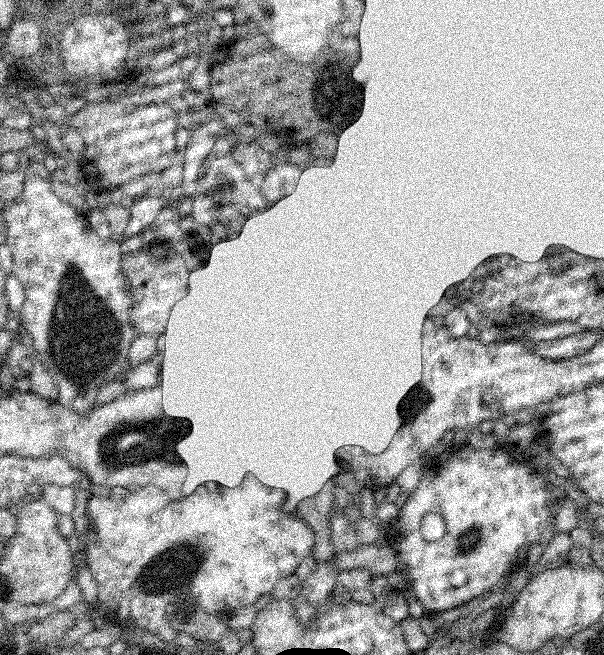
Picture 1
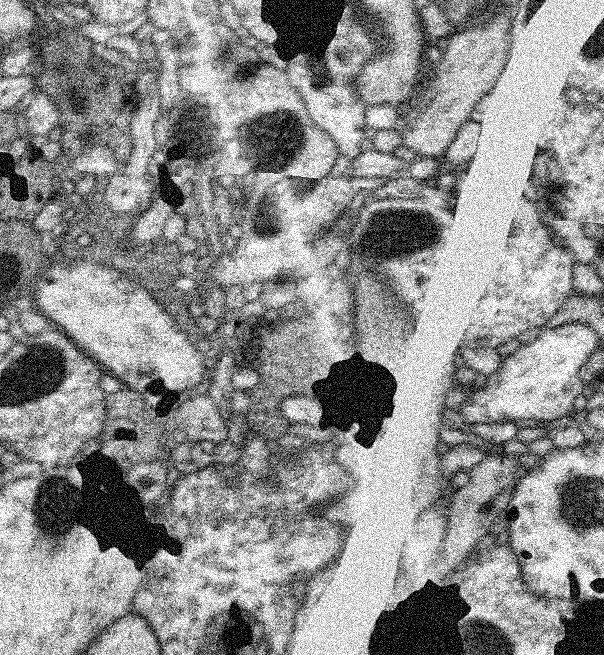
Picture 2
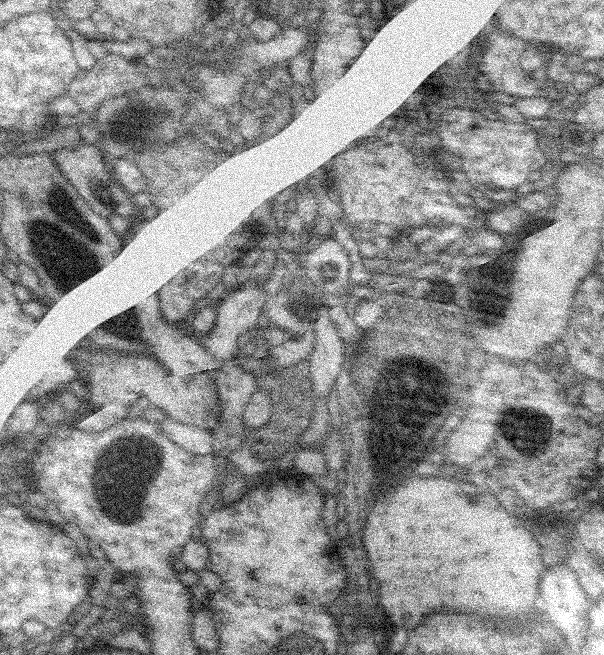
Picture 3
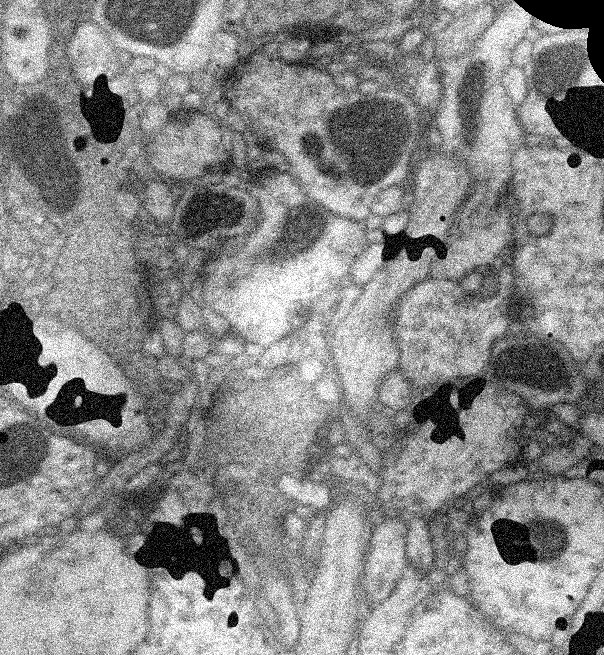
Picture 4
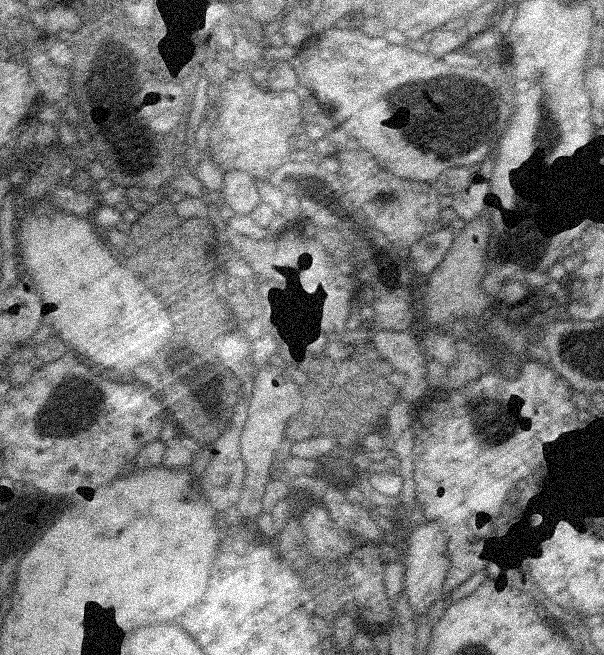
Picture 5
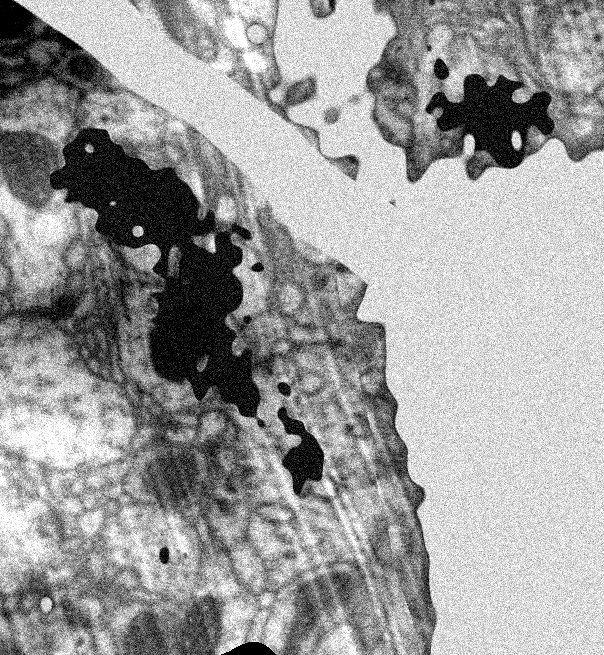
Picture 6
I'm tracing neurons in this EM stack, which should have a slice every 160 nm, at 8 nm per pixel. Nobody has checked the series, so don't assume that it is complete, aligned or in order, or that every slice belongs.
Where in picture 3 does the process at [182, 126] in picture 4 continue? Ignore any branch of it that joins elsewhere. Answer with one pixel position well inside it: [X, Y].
[377, 181]

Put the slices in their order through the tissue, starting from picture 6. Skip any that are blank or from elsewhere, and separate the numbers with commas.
6, 3, 1, 5, 4, 2

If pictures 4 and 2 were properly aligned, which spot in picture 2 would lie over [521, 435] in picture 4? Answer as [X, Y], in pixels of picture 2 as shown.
[582, 381]

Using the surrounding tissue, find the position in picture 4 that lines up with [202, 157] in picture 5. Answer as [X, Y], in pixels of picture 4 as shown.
[130, 187]

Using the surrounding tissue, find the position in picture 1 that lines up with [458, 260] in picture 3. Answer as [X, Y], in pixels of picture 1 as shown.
[228, 56]

